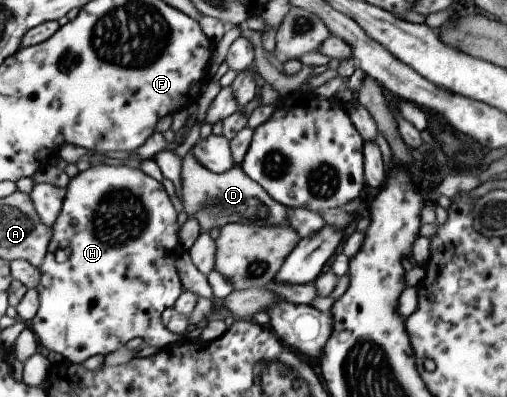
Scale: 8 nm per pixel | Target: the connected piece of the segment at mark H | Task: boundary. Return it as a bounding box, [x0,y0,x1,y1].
[28,164,182,364]

